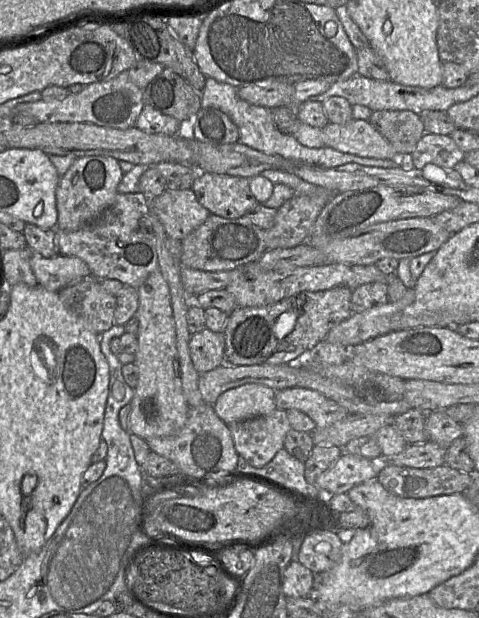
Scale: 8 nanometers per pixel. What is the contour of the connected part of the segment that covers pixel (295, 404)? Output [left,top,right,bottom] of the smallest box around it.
[276,387,349,429]

